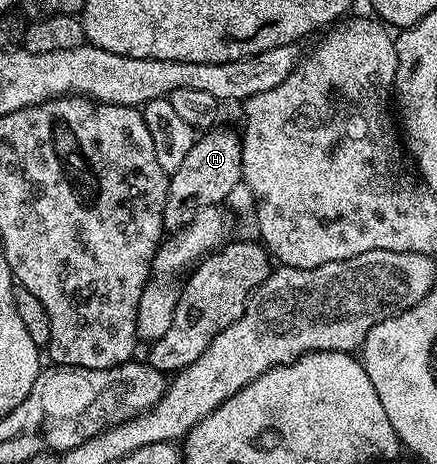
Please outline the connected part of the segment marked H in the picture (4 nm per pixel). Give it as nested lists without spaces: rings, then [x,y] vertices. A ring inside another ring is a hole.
[[[212,128],[196,137],[193,148],[189,148],[185,160],[176,170],[170,171],[167,183],[167,199],[163,209],[163,229],[174,232],[189,224],[201,208],[222,206],[226,203],[229,192],[236,187],[243,177],[241,164],[240,135],[231,130]]]

